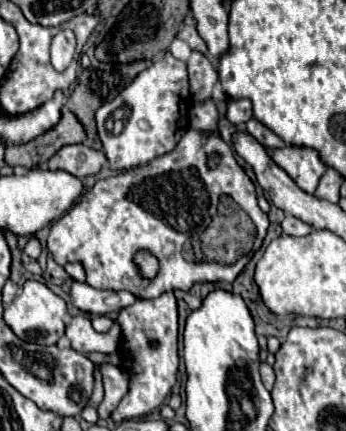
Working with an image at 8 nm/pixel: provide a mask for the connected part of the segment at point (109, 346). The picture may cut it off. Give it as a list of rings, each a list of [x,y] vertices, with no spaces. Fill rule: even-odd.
[[[75,315],[71,317],[65,335],[71,341],[71,347],[79,353],[89,353],[89,351],[101,351],[101,353],[115,353],[117,351],[117,341],[119,341],[119,325],[115,321],[111,331],[107,333],[97,333],[91,327],[91,319],[85,315]]]

